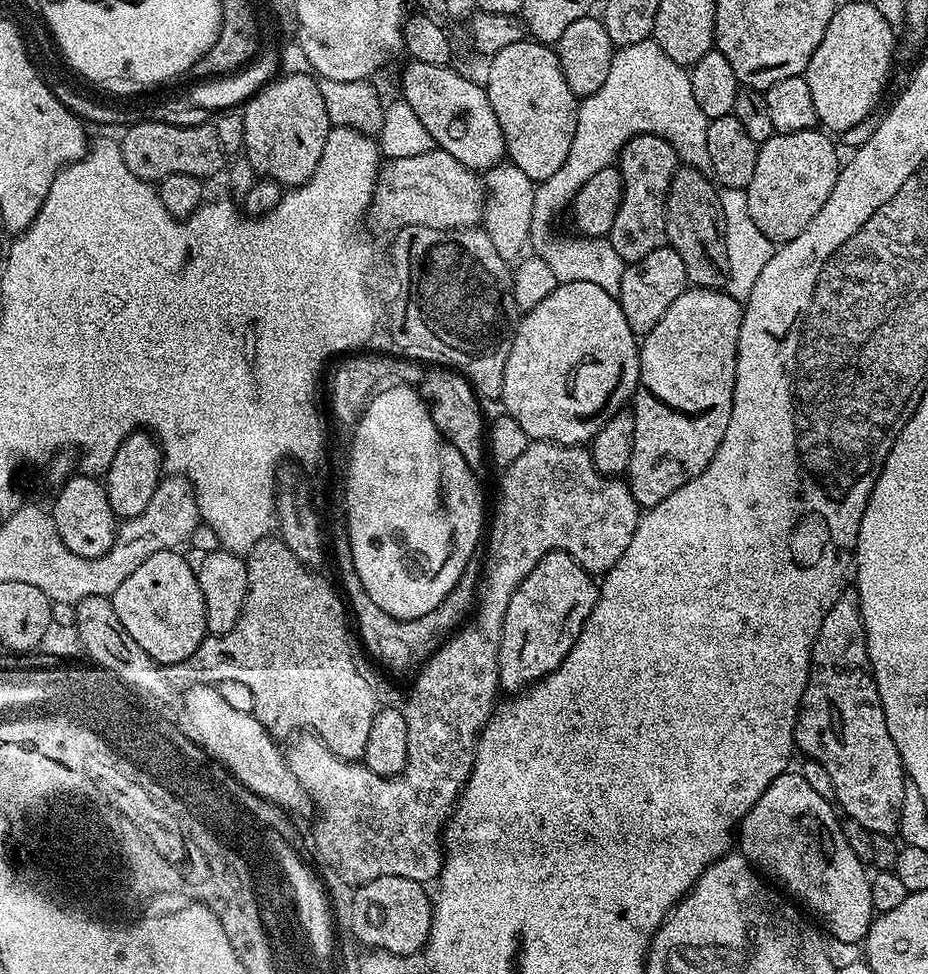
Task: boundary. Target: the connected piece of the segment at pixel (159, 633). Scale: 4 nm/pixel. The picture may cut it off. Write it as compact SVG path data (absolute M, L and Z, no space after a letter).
M179 551L150 554L110 598L126 634L161 666L190 658L208 632L206 606L198 586L196 569L180 557Z

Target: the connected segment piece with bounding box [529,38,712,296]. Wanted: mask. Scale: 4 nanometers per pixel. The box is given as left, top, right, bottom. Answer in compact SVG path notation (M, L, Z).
M649 38L613 51L606 82L602 82L594 94L579 101L574 142L570 142L566 162L562 162L557 173L536 184L529 245L533 253L550 266L557 283L591 282L601 286L606 293L619 295L626 262L619 257L611 239L555 236L552 232L554 219L569 209L578 190L586 186L589 178L594 178L598 170L609 167L619 157L627 140L641 134L663 136L671 142L677 157L687 167L711 173L710 146L706 142L708 121L708 116L702 114L702 106L694 102L689 69L668 57L656 40Z

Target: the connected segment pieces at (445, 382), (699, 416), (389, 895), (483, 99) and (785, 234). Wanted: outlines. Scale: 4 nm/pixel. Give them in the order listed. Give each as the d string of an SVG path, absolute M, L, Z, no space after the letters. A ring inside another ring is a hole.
M432 366L418 383L418 391L428 401L428 409L434 418L434 426L466 458L466 462L474 470L480 470L484 460L486 464L486 416L480 413L482 407L476 392L468 380L459 372L447 366Z
M689 286L685 288L682 294L678 294L678 298L674 298L670 310L666 310L666 314L662 314L662 322L658 322L658 326L654 326L654 330L650 330L650 334L643 337L640 344L639 387L641 389L645 388L648 392L642 393L643 391L641 391L634 400L636 408L631 409L634 418L634 450L630 454L630 466L626 473L627 483L630 485L634 498L641 509L653 508L655 504L662 502L662 498L670 498L670 494L674 494L674 490L686 486L686 482L698 478L698 474L702 474L702 470L706 470L706 466L710 466L710 458L714 458L714 454L718 450L718 442L722 442L722 434L726 434L726 426L730 426L730 410L734 402L734 382L736 381L738 334L740 333L743 317L744 310L741 301L735 300L728 291L718 288Z
M374 878L374 882L366 882L355 889L352 896L352 932L361 940L368 944L369 949L381 948L390 954L398 954L409 958L415 957L424 943L428 941L430 926L432 925L433 897L425 885L414 882L410 878Z
M412 60L404 68L404 77L400 84L404 87L402 99L418 114L418 122L426 126L433 145L442 149L450 158L458 158L462 166L473 170L487 170L505 159L504 135L502 126L498 126L498 118L494 118L494 106L490 106L488 89L483 83L475 84L468 76L455 72L455 67L447 64L431 64Z
M811 128L801 132L781 132L759 145L754 178L748 187L750 218L758 222L758 230L779 246L798 238L806 226L822 210L842 167L842 156L836 153L836 144L827 131Z

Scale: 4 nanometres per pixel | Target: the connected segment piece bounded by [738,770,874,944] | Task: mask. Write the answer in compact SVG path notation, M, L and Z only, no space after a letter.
M789 770L774 778L774 782L770 782L762 798L754 802L752 809L740 821L738 852L769 881L777 880L772 882L779 885L789 897L792 895L791 899L805 913L815 917L831 939L860 944L874 919L870 902L870 872L860 861L858 854L850 850L850 842L846 842L841 821L836 821L836 816L838 817L838 812L833 801L817 794L814 786L810 786L810 782L806 782L806 778L799 771Z

